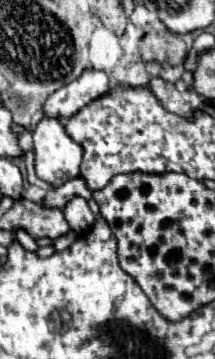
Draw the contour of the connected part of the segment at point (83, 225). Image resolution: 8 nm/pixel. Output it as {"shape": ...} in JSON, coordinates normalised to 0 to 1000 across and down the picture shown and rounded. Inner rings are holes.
{"shape":[[[335,552],[335,563],[316,563],[316,574],[298,574],[288,596],[298,596],[307,618],[326,624],[326,635],[363,652],[400,646],[409,624],[428,624],[447,613],[447,602],[428,596],[428,585],[391,552]],[[400,613],[419,613],[419,618],[400,618]]]}

